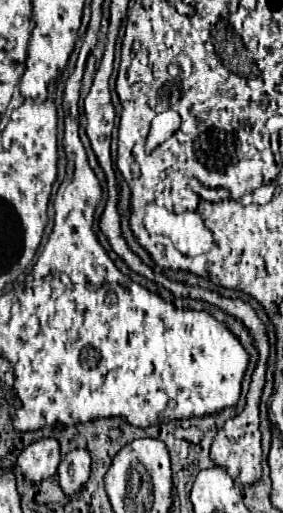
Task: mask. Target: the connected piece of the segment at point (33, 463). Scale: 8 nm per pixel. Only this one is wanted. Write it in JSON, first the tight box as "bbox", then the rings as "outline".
{"bbox":[16,438,60,482],"outline":[[[42,438],[22,448],[16,464],[30,482],[40,482],[56,474],[60,464],[60,444],[56,438]]]}

